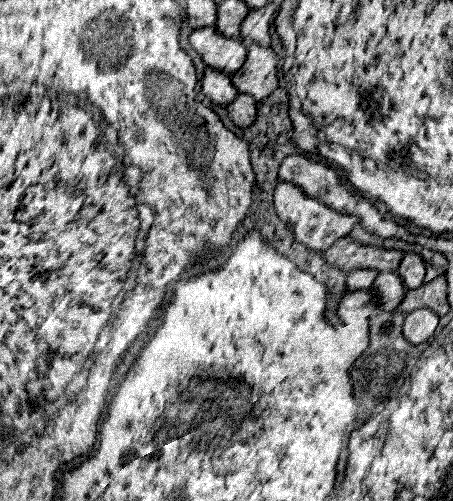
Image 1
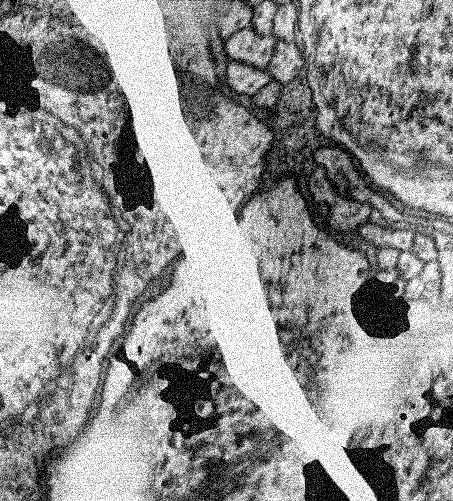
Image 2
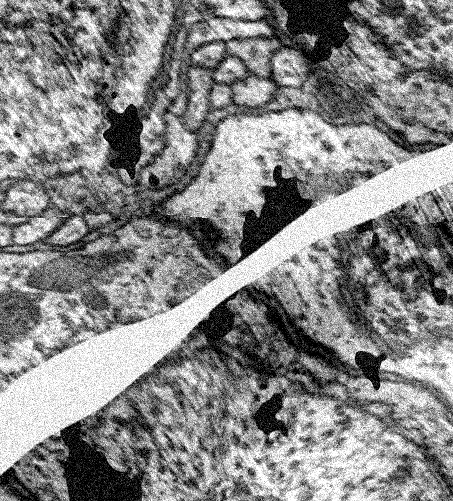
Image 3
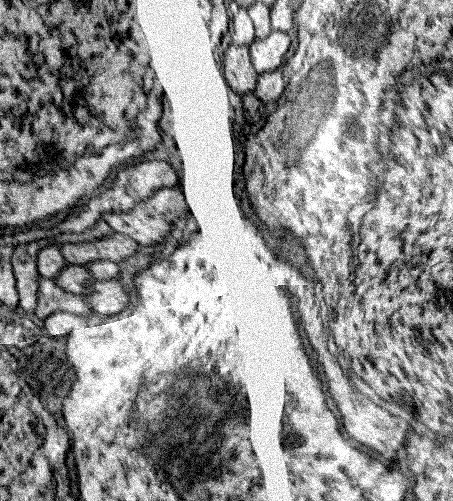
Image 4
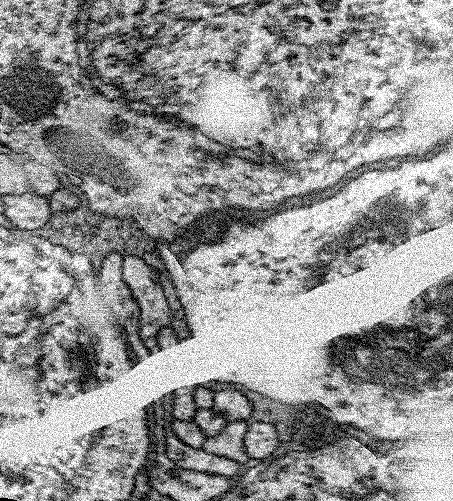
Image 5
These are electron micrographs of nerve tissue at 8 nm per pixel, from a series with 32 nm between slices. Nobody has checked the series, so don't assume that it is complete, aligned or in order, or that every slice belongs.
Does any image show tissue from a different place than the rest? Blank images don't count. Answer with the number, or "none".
none

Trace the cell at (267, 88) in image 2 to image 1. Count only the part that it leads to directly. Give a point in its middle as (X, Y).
(242, 111)

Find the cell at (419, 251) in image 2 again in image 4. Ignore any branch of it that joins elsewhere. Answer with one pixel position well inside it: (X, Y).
(50, 260)

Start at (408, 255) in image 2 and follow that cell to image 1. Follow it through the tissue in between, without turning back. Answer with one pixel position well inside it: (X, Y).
(390, 291)

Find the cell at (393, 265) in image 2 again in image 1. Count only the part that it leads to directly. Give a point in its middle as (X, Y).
(362, 279)

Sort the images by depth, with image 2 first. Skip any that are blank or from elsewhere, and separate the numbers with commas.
2, 3, 5, 4, 1

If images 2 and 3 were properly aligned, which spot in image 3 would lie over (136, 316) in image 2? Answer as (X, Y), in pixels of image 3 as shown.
(304, 343)

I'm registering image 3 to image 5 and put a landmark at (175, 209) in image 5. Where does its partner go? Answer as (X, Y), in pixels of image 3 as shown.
(185, 248)

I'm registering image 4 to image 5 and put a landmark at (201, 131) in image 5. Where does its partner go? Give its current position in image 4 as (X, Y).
(370, 208)

